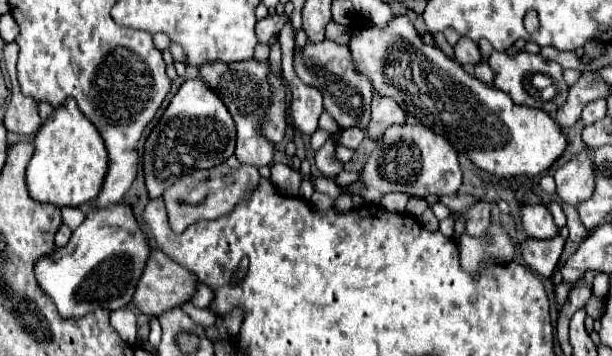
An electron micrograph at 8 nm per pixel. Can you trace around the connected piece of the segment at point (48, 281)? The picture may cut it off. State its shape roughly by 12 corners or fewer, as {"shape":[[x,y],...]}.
{"shape":[[126,203],[92,207],[36,263],[64,319],[130,305],[148,239]]}

